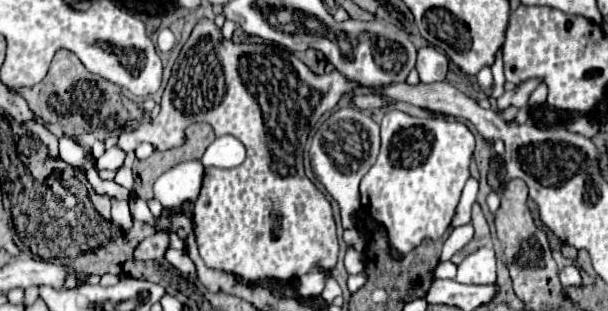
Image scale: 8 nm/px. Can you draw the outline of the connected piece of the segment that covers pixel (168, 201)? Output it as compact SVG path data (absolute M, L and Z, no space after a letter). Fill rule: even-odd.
M198 160L180 162L164 172L154 184L154 198L166 210L178 210L184 202L198 198L204 166Z

